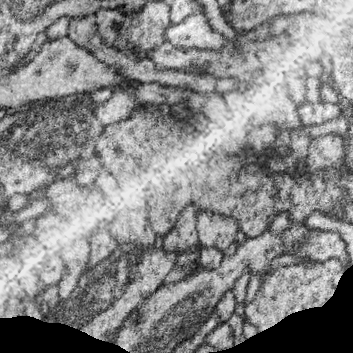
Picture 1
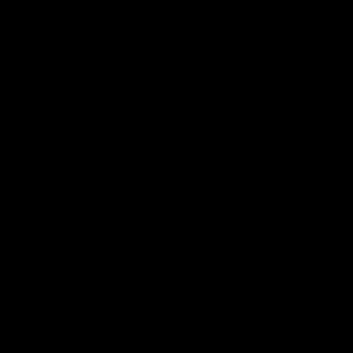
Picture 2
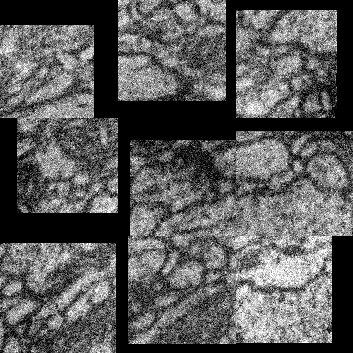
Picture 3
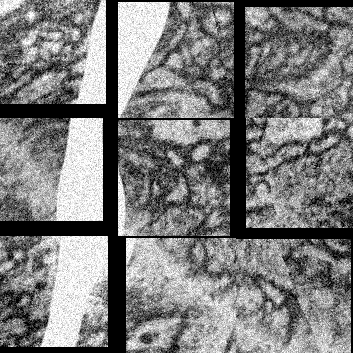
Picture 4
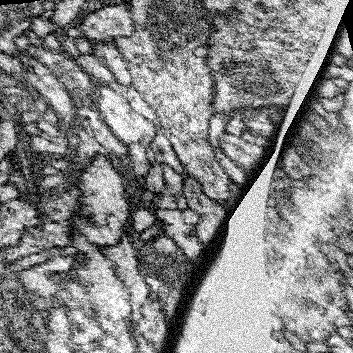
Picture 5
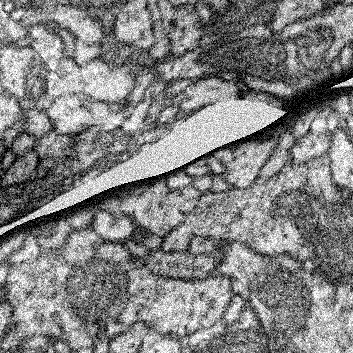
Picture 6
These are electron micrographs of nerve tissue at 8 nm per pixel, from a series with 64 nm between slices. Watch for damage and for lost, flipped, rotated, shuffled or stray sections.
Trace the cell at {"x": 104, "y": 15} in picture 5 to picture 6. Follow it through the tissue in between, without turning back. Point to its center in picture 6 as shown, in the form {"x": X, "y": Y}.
{"x": 346, "y": 167}

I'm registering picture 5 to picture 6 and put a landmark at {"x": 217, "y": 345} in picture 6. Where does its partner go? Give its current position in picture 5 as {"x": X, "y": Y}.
{"x": 303, "y": 150}

